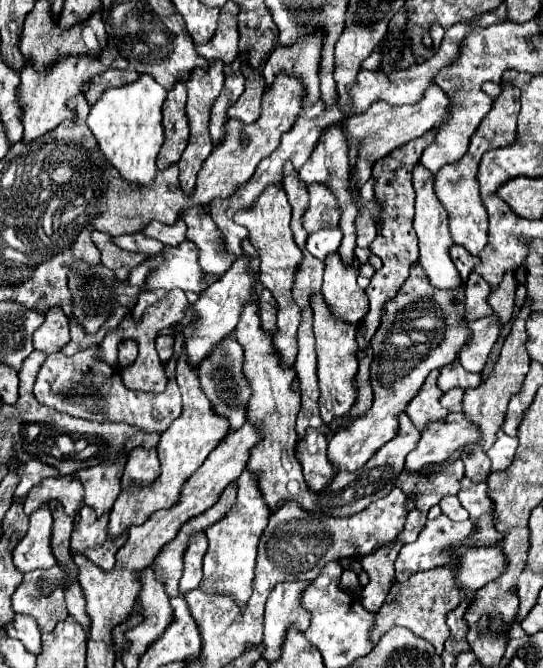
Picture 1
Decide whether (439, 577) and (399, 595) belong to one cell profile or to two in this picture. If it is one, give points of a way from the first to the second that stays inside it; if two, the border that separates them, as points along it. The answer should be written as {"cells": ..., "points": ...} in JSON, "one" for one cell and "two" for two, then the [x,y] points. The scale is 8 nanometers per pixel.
{"cells":"one","points":[[437,589],[417,599]]}

